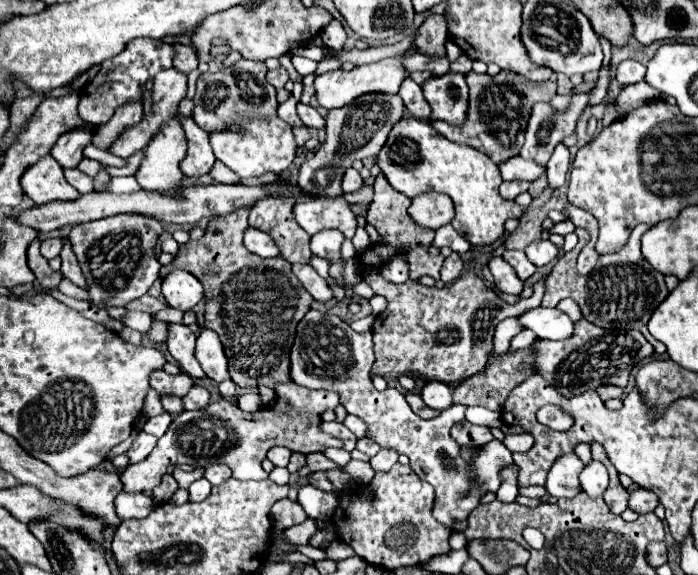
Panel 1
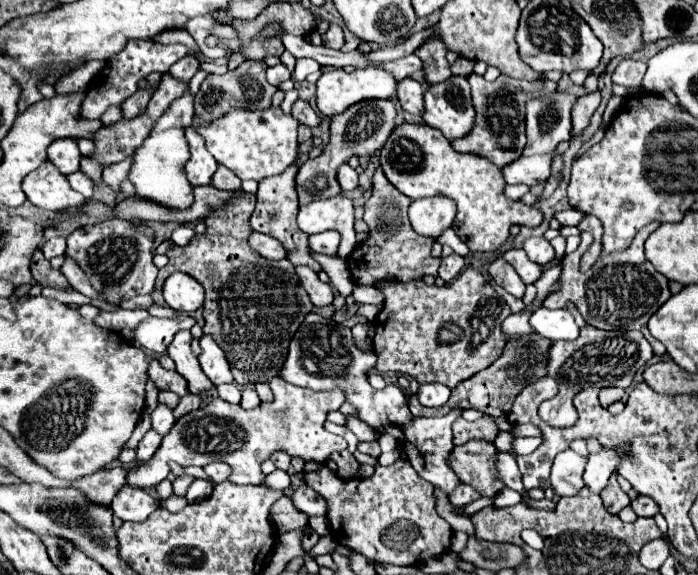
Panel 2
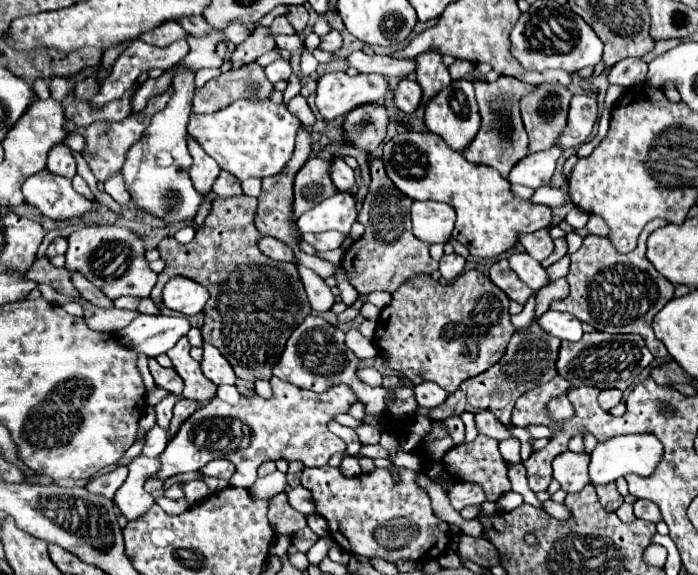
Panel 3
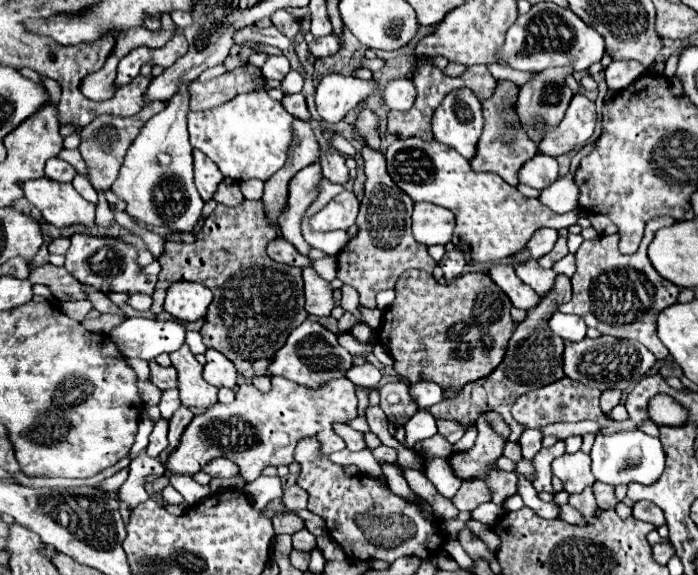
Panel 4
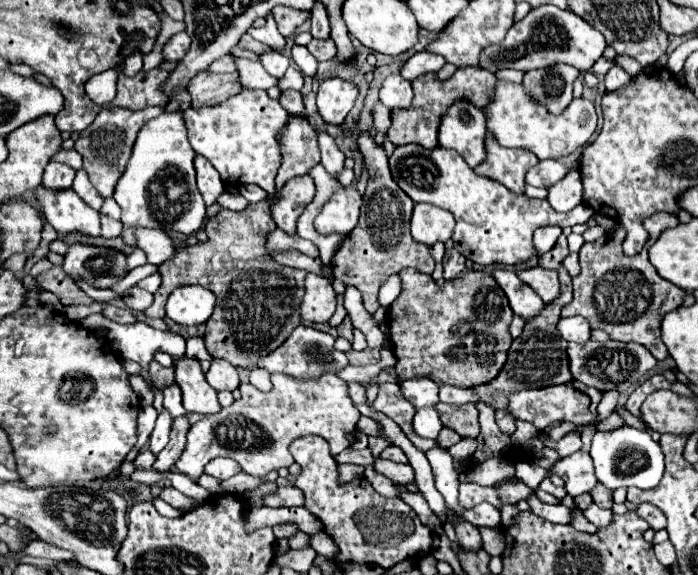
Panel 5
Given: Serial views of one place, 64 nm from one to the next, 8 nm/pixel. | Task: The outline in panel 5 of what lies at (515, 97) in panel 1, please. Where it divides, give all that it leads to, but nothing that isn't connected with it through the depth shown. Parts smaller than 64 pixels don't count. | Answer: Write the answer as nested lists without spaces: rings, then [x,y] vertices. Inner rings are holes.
[[[486,136],[486,160],[474,168],[476,174],[500,182],[514,194],[524,194],[526,172],[538,164],[538,158],[528,150],[510,150],[496,144],[496,140]]]

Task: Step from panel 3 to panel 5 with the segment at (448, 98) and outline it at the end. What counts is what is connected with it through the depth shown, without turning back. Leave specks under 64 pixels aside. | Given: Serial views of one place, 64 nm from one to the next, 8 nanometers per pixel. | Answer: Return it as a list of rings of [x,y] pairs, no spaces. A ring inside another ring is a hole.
[[[458,100],[442,118],[440,146],[456,150],[470,168],[484,162],[486,118],[482,110],[466,100]]]

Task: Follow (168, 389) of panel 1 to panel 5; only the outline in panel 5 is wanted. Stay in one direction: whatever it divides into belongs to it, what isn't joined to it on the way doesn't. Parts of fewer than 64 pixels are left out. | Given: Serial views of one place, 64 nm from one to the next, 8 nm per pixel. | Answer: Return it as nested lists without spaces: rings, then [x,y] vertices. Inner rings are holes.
[[[152,360],[152,364],[150,364],[150,378],[152,378],[154,386],[162,390],[162,388],[166,388],[166,386],[170,386],[174,382],[174,368],[164,368],[156,360]]]

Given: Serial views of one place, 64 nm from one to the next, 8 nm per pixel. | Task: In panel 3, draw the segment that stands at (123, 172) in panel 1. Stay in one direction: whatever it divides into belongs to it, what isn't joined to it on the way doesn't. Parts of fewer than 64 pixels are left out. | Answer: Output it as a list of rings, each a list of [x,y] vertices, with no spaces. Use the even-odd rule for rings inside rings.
[[[120,172],[104,184],[104,192],[110,194],[110,196],[112,196],[118,204],[122,204],[122,206],[126,206],[128,200],[130,200],[128,192],[124,192],[124,180],[122,180],[122,174],[120,174]]]

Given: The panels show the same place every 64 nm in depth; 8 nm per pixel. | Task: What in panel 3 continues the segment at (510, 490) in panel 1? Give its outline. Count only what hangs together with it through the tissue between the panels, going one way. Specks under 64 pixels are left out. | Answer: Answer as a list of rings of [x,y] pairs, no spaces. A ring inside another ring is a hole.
[[[506,492],[496,504],[498,504],[498,508],[502,512],[508,512],[508,510],[514,510],[514,508],[518,508],[522,504],[522,496],[516,494],[516,492]]]

